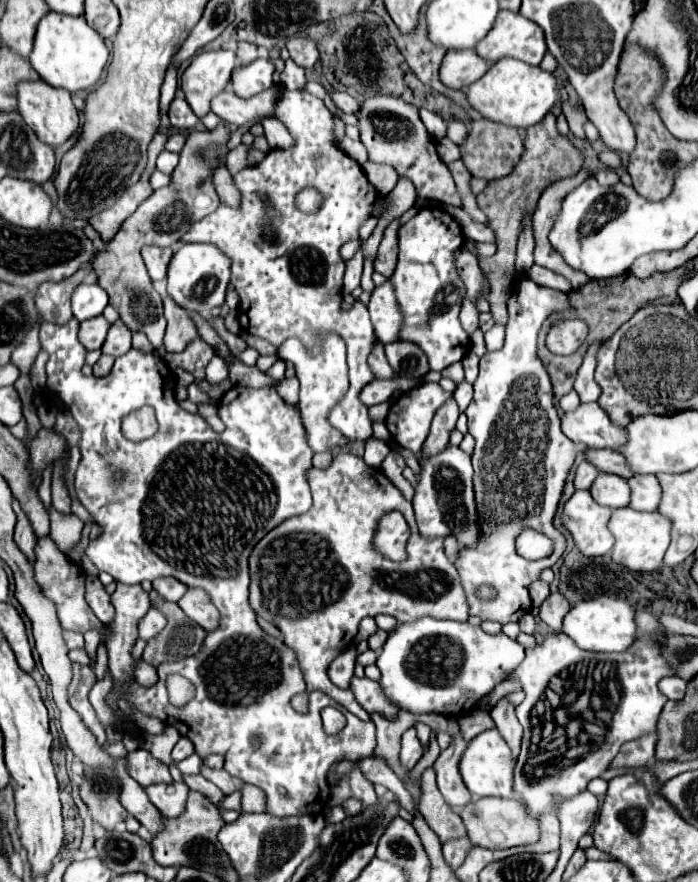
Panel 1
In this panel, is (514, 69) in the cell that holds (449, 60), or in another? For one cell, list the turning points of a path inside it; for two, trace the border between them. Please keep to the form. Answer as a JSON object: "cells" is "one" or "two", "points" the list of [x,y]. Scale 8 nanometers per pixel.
{"cells":"two","points":[[465,91],[470,84],[473,84],[486,74],[489,66]]}

